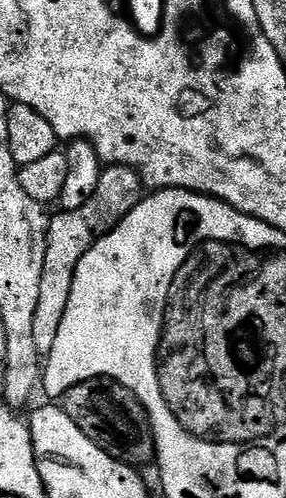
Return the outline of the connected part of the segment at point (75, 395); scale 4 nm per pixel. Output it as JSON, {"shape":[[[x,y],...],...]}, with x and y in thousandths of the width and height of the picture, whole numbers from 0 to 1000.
{"shape":[[[371,759],[304,761],[217,795],[217,815],[273,861],[385,918],[472,942],[503,942],[542,924],[545,882],[510,821],[420,771]]]}

